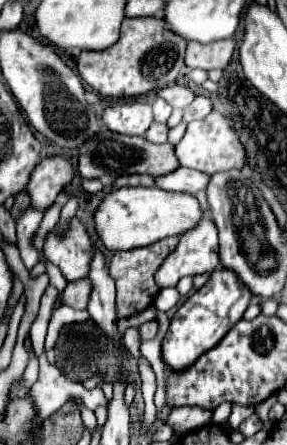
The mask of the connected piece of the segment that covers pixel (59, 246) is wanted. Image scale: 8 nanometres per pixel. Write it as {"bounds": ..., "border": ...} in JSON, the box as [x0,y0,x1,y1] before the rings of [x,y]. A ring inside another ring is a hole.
{"bounds":[42,219,94,283],"border":[[[72,219],[70,231],[66,231],[62,237],[58,237],[54,231],[48,233],[42,253],[48,261],[58,265],[68,283],[88,277],[90,259],[94,257],[92,241],[78,219]]]}

